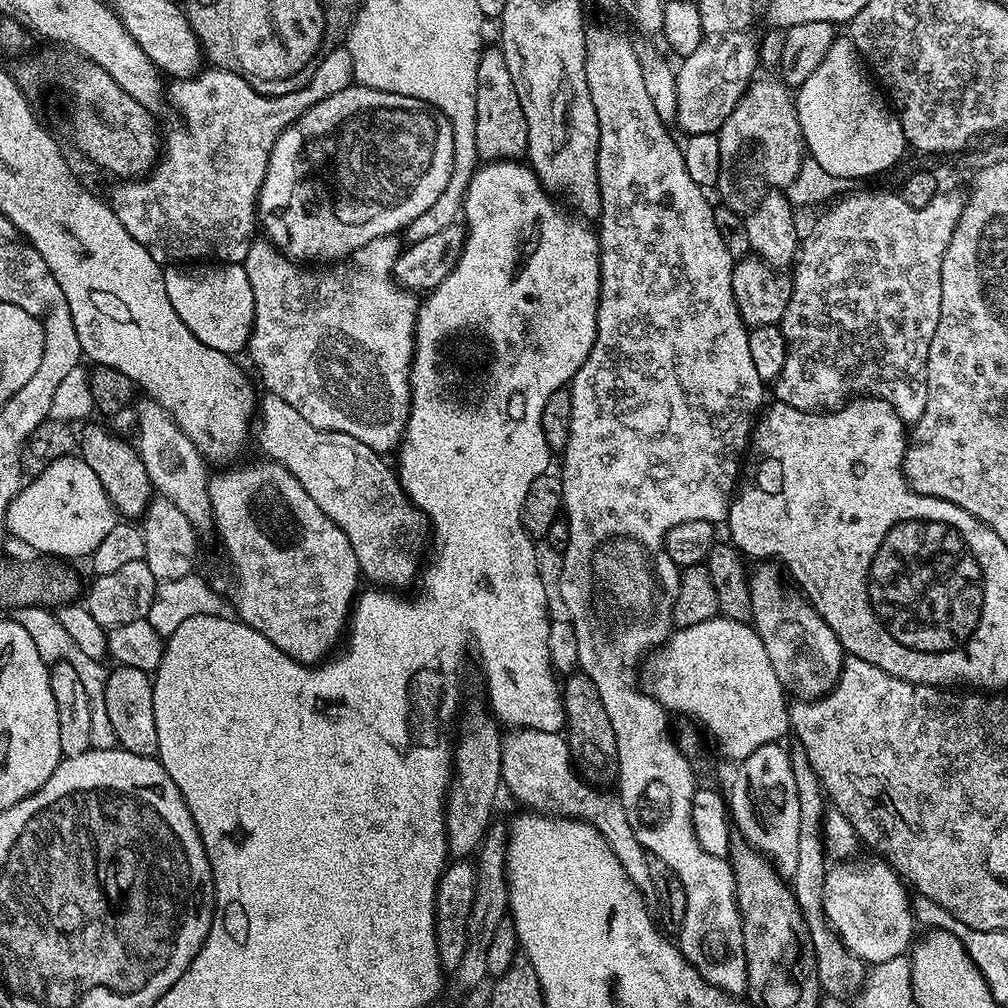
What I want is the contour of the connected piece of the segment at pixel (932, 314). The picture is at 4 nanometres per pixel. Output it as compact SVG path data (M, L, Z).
M895 191L880 192L875 196L872 192L856 192L844 200L844 232L840 228L832 228L828 220L816 224L808 237L803 237L798 248L798 259L795 261L796 277L791 277L792 293L786 306L784 319L778 327L784 331L788 339L788 357L780 379L775 381L775 399L781 404L789 404L795 408L815 406L820 410L835 410L853 398L871 398L885 400L892 407L905 425L915 426L926 410L928 397L928 355L930 342L934 338L934 330L938 330L938 314L942 310L942 258L946 254L946 246L950 246L950 238L954 234L956 219L960 217L960 208L944 194L937 194L922 209L908 206L900 194Z

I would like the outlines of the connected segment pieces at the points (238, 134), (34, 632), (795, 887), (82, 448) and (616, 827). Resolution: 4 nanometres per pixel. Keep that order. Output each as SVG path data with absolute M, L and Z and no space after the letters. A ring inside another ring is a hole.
M344 46L333 52L325 51L307 84L281 96L264 96L261 92L255 92L252 85L247 84L243 76L235 71L208 71L212 72L204 70L191 78L181 79L172 88L172 100L184 115L188 133L174 137L169 144L167 141L162 155L146 178L132 178L121 183L124 185L117 190L116 197L110 200L122 226L126 226L128 233L161 262L243 264L254 240L252 231L258 228L256 197L260 195L260 187L266 178L268 155L272 152L274 142L310 106L353 83L352 59Z
M43 606L18 608L15 609L14 618L22 626L22 630L26 630L26 634L30 634L30 638L34 638L34 646L38 646L38 654L42 654L45 664L51 666L71 658L70 662L78 670L78 678L82 678L82 686L86 686L86 694L90 698L90 742L92 748L110 750L117 747L114 726L110 726L110 717L106 715L106 698L104 697L109 669L103 668L96 660L88 660L88 656L84 652L72 657L76 652L76 644L72 641L71 634L64 629L63 622L52 612L55 611Z
M815 783L800 784L800 837L798 838L798 866L795 874L790 878L790 887L793 896L796 897L796 905L800 907L804 915L804 926L810 948L816 951L816 972L820 975L819 987L828 996L836 1000L844 1000L855 997L860 991L866 968L861 961L857 960L839 939L834 935L828 920L824 917L824 880L830 871L829 861L824 851L822 839L822 811L820 812L821 793ZM817 790L817 793L816 793ZM824 987L824 988L823 988Z
M85 423L84 429L78 432L78 455L81 460L86 462L86 466L90 466L90 470L94 470L94 474L98 474L98 482L102 482L102 490L106 490L106 494L110 498L113 508L125 521L136 522L143 517L144 511L148 509L148 504L154 499L154 489L150 478L146 474L146 466L142 462L139 451L135 447L132 448L120 436L115 436L108 428L103 428L100 424Z
M522 728L509 733L509 736L503 737L500 745L500 779L506 792L514 799L521 800L525 809L537 814L584 820L593 824L602 838L608 840L610 850L614 850L618 862L622 862L634 886L645 898L651 897L648 856L638 838L634 838L634 830L630 830L630 818L626 818L626 810L619 795L599 792L583 780L585 777L574 767L568 741L560 732Z

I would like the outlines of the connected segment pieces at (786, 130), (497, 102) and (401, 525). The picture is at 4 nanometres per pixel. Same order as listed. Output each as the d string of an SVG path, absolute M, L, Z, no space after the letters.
M775 75L762 76L748 85L718 133L721 164L714 188L727 207L741 214L751 212L769 190L788 189L806 157L793 89Z
M488 46L480 54L478 62L478 86L476 87L476 145L481 161L515 160L523 157L528 150L528 127L526 114L522 114L522 102L518 102L518 90L510 76L510 66L500 53L499 47Z
M265 396L258 404L260 433L256 436L263 455L290 470L306 494L350 538L360 571L367 579L368 576L372 580L410 579L416 568L416 556L404 548L400 539L404 528L414 527L422 516L405 494L399 475L388 469L384 461L387 459L350 434L310 426L281 396Z

